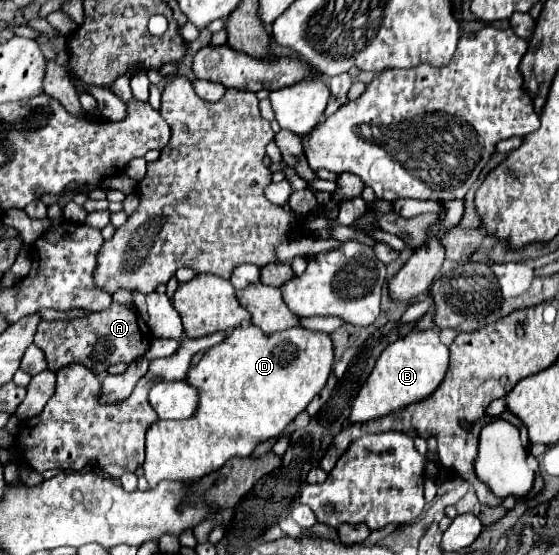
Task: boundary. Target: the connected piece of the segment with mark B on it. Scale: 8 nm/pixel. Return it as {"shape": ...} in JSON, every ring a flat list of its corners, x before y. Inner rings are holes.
{"shape":[[438,329,412,331,404,339,388,345,378,357,372,373,362,383,348,417,350,423,368,423,384,415,396,413,412,403,418,403,432,395,442,383,448,369,448,347,440,341]]}

